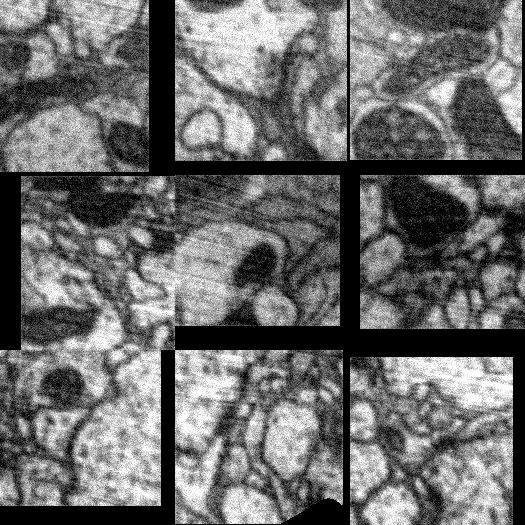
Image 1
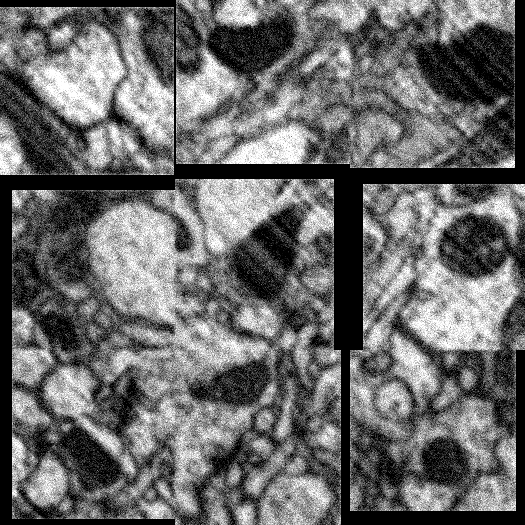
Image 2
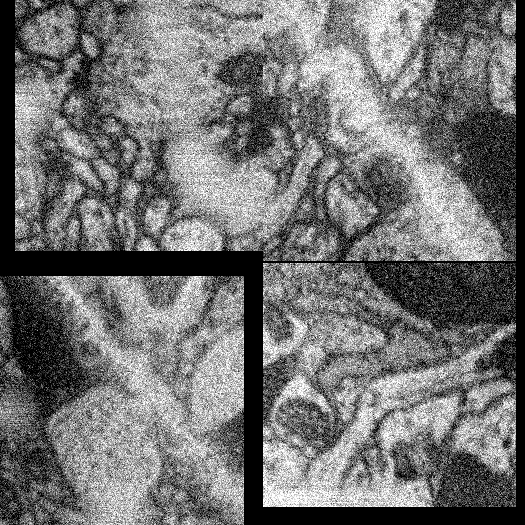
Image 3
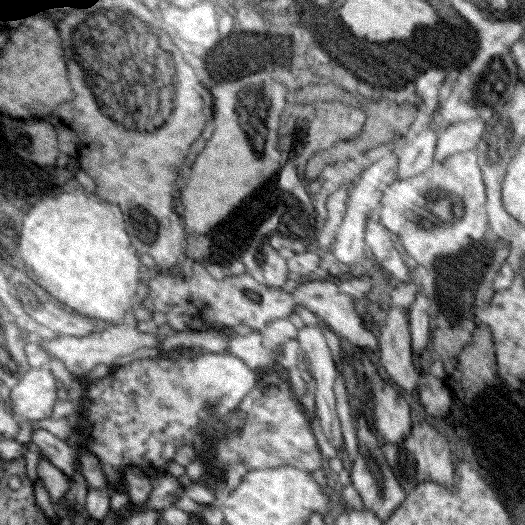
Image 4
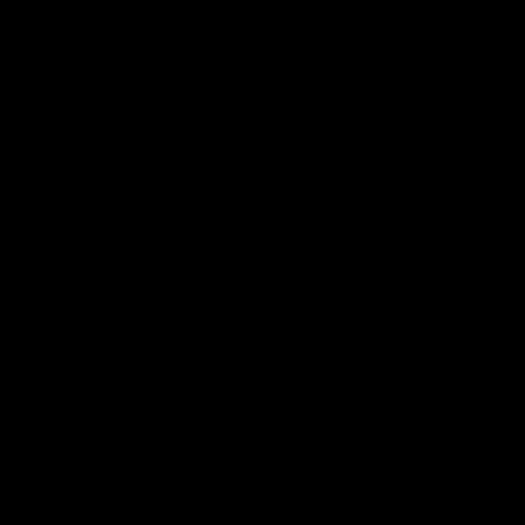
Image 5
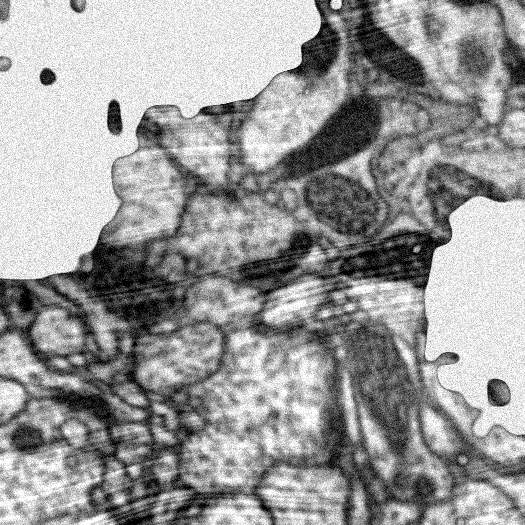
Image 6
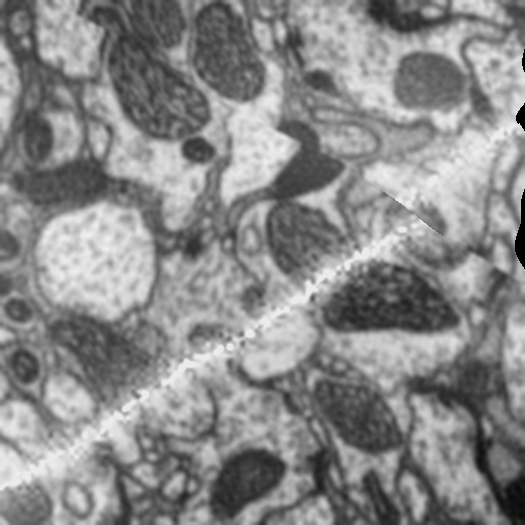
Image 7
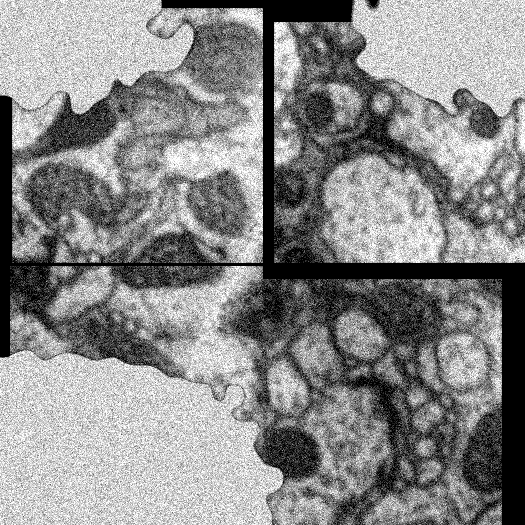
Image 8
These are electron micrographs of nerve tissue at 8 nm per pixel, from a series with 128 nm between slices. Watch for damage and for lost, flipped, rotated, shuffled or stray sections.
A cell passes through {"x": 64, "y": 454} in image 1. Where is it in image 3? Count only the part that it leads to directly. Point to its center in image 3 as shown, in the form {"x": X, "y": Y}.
{"x": 354, "y": 211}

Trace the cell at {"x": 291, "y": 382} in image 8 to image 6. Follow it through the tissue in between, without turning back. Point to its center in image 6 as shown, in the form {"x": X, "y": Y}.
{"x": 4, "y": 396}

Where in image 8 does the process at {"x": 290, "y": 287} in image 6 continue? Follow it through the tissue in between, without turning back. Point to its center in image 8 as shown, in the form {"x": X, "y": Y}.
{"x": 89, "y": 289}

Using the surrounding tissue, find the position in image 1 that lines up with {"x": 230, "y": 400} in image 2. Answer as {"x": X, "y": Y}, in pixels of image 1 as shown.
{"x": 74, "y": 335}

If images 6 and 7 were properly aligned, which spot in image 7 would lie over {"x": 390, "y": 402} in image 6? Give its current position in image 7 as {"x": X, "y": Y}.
{"x": 366, "y": 449}

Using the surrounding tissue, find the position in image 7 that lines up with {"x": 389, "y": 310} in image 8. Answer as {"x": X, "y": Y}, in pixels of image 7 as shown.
{"x": 101, "y": 371}

